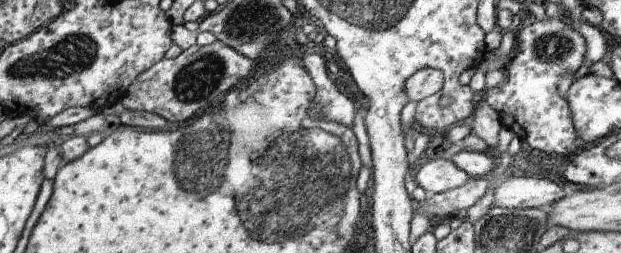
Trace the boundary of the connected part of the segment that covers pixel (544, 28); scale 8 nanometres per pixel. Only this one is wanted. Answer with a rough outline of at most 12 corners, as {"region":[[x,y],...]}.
{"region":[[561,17],[516,31],[517,56],[485,100],[521,141],[571,156],[557,88],[586,40]]}

